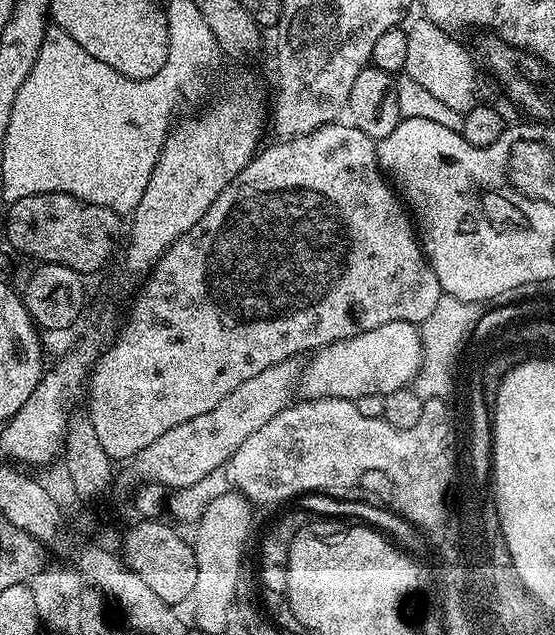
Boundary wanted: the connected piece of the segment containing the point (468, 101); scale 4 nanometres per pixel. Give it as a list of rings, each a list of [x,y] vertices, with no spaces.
[[[423,16],[417,17],[417,19],[411,25],[409,24],[406,31],[408,43],[407,59],[403,68],[405,75],[408,75],[414,82],[423,86],[424,90],[429,90],[444,105],[465,114],[472,107],[472,93],[478,80],[478,74],[476,74],[471,56],[462,45],[454,41],[457,39],[451,38],[449,33],[446,33],[440,27],[436,27],[431,20]]]

